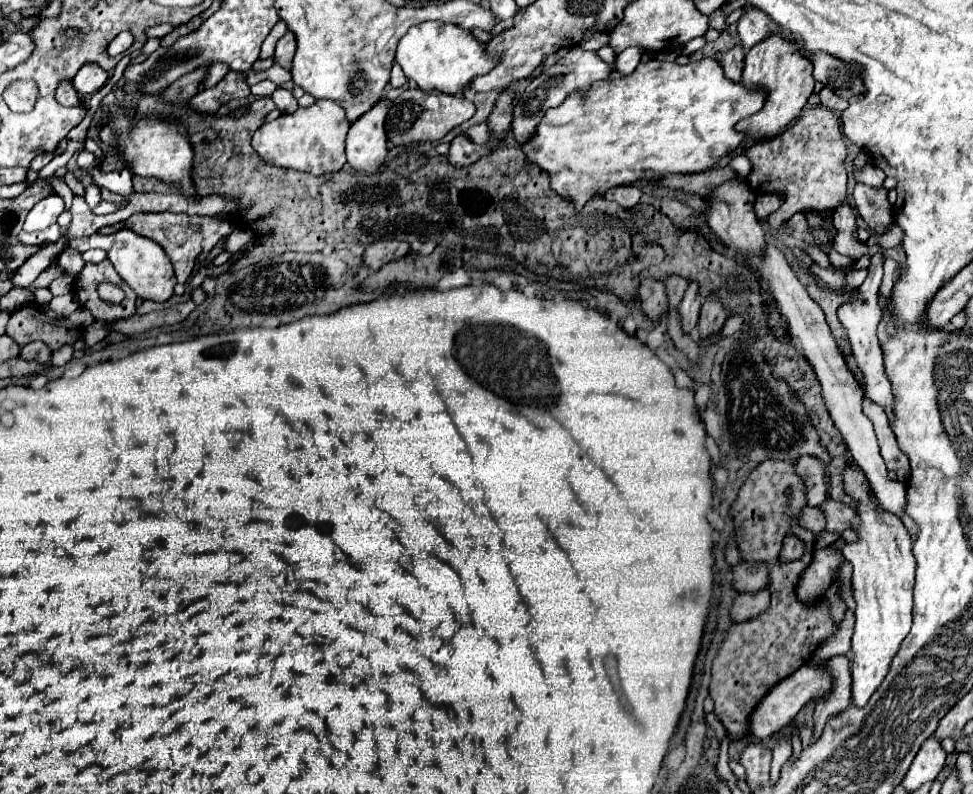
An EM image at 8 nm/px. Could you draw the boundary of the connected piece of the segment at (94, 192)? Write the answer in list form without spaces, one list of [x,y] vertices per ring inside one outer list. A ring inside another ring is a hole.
[[[90,183],[90,185],[86,187],[86,195],[84,195],[84,199],[86,199],[86,203],[90,205],[90,209],[98,207],[100,201],[102,201],[102,197],[100,197],[100,187],[96,187],[94,183]]]

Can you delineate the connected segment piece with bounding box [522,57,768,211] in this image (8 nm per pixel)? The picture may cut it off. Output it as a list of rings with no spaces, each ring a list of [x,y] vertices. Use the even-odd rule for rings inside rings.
[[[704,57],[700,61],[690,61],[688,65],[678,65],[678,63],[668,63],[668,61],[658,61],[658,59],[650,59],[648,63],[640,63],[630,75],[624,75],[624,77],[616,77],[616,79],[604,79],[604,81],[594,81],[588,95],[580,97],[580,93],[572,93],[562,105],[554,107],[554,109],[548,109],[546,115],[542,117],[534,137],[530,141],[526,141],[522,145],[522,151],[526,153],[528,161],[534,161],[540,169],[544,169],[546,173],[550,173],[552,177],[552,189],[566,197],[566,199],[572,199],[576,203],[576,209],[580,211],[584,207],[584,203],[598,191],[606,191],[610,187],[616,187],[616,185],[630,185],[630,183],[638,183],[638,181],[644,181],[642,177],[642,171],[644,169],[652,169],[656,177],[662,177],[662,175],[668,175],[668,173],[700,173],[700,171],[708,171],[712,169],[722,157],[728,157],[744,139],[744,133],[740,133],[736,129],[738,121],[754,115],[756,111],[760,111],[764,107],[764,101],[766,101],[766,95],[764,89],[750,89],[746,87],[742,81],[736,83],[736,81],[728,81],[724,77],[724,71],[722,71],[722,65],[716,61],[716,59],[710,59],[710,57]]]

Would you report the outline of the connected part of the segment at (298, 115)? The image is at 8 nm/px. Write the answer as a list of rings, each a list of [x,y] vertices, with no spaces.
[[[318,99],[310,107],[298,107],[294,113],[282,113],[278,119],[264,123],[254,133],[252,147],[270,165],[322,175],[342,169],[346,165],[344,141],[348,127],[350,121],[340,105],[328,99]]]

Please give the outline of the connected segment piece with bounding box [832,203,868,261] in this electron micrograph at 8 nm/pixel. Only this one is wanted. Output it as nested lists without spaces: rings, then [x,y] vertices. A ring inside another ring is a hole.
[[[842,203],[840,209],[832,215],[836,235],[834,235],[834,247],[840,255],[850,257],[852,261],[868,253],[868,247],[858,239],[858,225],[856,225],[856,213],[848,203]]]

